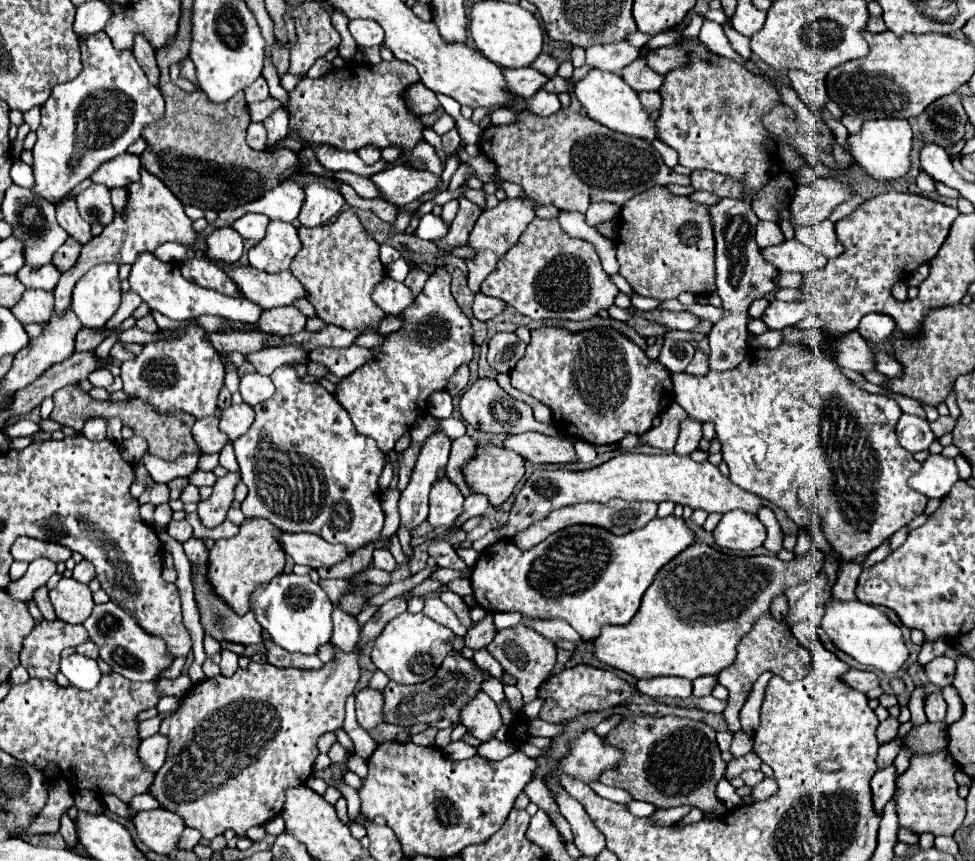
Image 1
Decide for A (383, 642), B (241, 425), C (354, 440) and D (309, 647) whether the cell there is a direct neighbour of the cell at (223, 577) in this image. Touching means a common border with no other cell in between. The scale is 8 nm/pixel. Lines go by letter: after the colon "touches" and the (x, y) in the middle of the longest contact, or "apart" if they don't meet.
A: apart
B: apart
C: touches (266, 519)
D: touches (261, 586)

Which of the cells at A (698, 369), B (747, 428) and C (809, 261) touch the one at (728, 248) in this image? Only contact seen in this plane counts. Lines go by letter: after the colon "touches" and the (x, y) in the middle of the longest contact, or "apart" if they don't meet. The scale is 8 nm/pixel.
A: touches (707, 362)
B: touches (733, 367)
C: touches (769, 261)

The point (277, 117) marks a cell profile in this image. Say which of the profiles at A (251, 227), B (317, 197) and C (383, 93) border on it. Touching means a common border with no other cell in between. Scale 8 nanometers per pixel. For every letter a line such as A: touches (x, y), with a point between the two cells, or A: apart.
A: apart
B: apart
C: touches (287, 117)

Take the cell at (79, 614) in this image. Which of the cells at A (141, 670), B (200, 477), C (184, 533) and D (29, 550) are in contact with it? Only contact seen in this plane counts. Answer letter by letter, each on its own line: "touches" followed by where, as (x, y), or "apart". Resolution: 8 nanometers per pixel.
A: touches (89, 615)
B: apart
C: apart
D: apart

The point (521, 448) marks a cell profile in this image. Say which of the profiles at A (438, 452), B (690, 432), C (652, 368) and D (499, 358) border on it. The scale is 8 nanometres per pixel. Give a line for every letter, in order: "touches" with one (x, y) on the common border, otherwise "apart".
A: apart
B: apart
C: touches (567, 438)
D: apart

